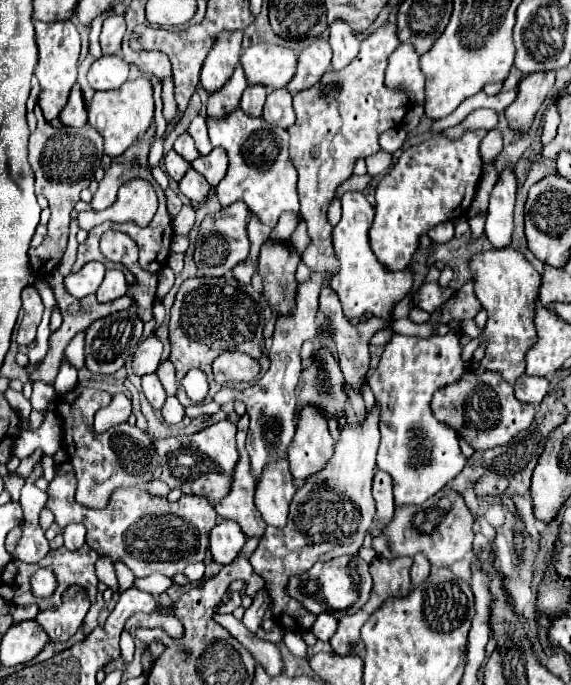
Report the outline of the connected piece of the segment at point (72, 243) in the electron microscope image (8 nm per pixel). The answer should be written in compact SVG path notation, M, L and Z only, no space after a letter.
M73 220L70 224L69 231L69 246L67 246L67 250L65 250L65 256L63 256L63 260L61 260L61 264L59 264L59 272L61 272L61 276L67 276L69 272L71 272L71 268L73 268L73 264L75 264L76 255L77 255L77 238L76 235L79 231L79 226L77 220Z

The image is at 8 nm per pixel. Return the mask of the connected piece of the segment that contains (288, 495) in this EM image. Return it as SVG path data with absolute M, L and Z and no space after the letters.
M287 460L267 464L255 492L255 506L261 512L261 518L269 526L283 528L287 524L289 504L295 492L297 486L289 472Z

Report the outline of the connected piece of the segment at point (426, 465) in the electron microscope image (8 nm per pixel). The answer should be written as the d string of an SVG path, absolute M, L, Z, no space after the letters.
M449 332L441 338L443 340L425 340L395 334L381 354L379 368L367 380L381 408L381 446L377 452L377 466L393 478L395 504L423 504L467 464L467 458L459 450L457 434L435 420L429 408L433 394L439 388L457 382L467 370L467 364L461 360L463 348L459 344L459 334Z

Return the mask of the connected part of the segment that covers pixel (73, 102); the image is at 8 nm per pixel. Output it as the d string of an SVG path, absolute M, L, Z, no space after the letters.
M75 84L75 86L71 88L69 102L67 102L65 108L61 110L59 120L61 120L65 126L75 126L75 128L87 124L87 108L85 108L85 100L83 100L83 94L81 94L79 84Z

